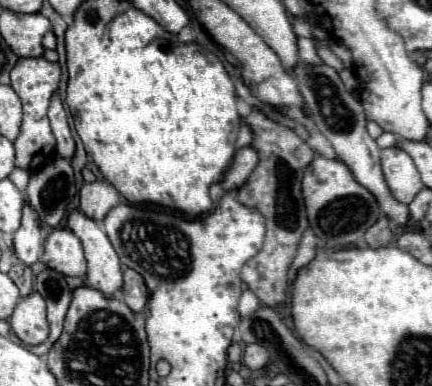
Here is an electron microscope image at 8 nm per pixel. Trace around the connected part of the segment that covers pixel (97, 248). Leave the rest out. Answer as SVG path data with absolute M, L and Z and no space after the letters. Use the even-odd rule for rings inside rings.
M74 210L68 216L70 230L80 238L88 260L86 284L104 296L114 298L122 290L122 268L116 250L112 248L106 232L96 220Z

